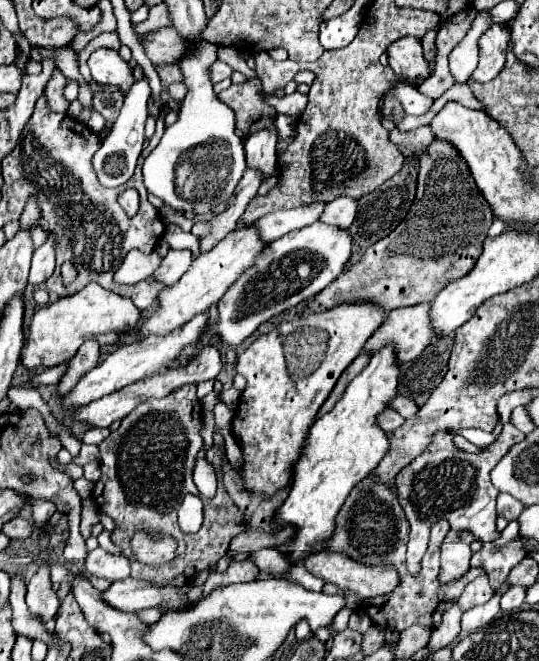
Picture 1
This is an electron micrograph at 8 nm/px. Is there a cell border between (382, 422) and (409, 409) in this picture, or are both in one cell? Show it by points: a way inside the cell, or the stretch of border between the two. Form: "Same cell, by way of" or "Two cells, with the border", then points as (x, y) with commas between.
Two cells, with the border (387, 408), (396, 410), (405, 419)

